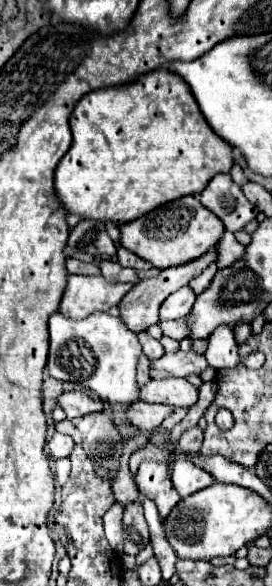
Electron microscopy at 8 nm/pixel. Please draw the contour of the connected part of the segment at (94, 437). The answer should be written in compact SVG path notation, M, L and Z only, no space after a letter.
M92 413L80 419L64 419L54 423L54 429L66 433L80 445L94 461L100 477L110 481L110 471L116 469L116 457L120 457L120 433L116 425L102 413Z

